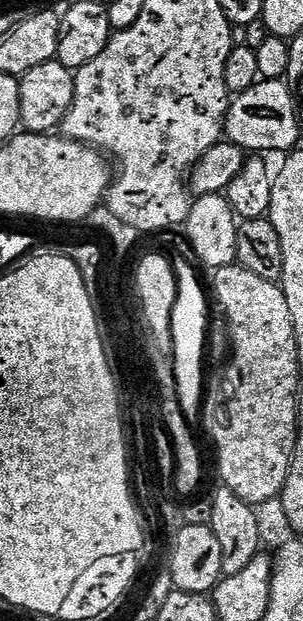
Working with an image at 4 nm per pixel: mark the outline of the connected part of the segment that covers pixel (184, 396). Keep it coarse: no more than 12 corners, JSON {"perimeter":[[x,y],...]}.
{"perimeter":[[194,267],[171,315],[175,385],[188,421],[205,399],[207,300]]}

